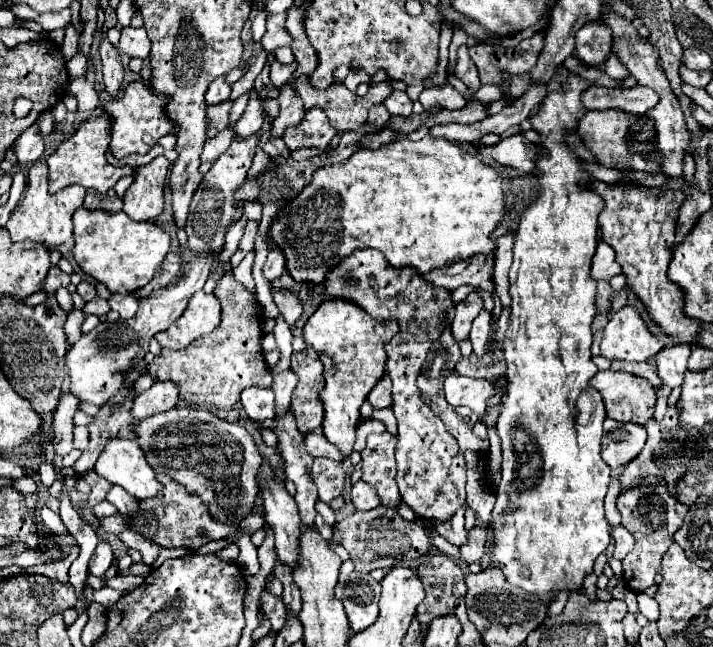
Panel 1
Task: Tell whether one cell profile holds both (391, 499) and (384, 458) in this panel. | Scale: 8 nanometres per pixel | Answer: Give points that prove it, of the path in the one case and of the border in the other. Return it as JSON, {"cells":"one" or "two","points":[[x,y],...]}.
{"cells":"one","points":[[393,488],[387,481]]}

